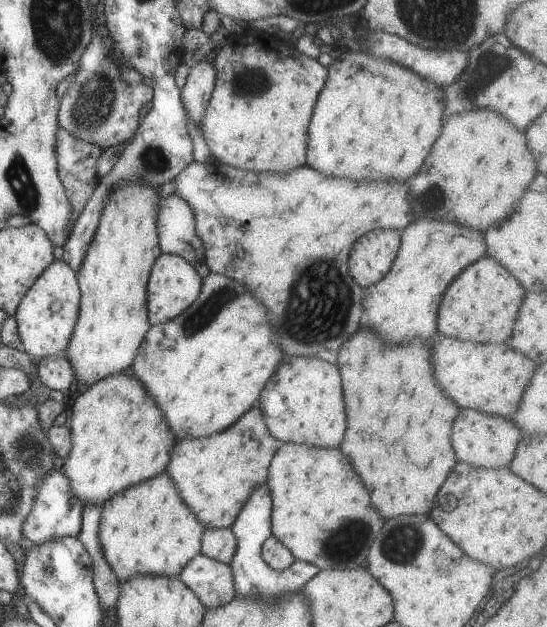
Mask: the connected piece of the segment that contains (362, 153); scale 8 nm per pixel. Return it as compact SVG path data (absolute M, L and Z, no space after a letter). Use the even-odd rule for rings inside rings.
M363 50L343 52L332 59L327 68L325 85L317 96L307 125L305 165L326 176L363 181L389 180L391 177L391 180L406 182L421 167L426 155L429 155L439 135L441 123L445 121L442 115L442 86L397 62L378 58Z

